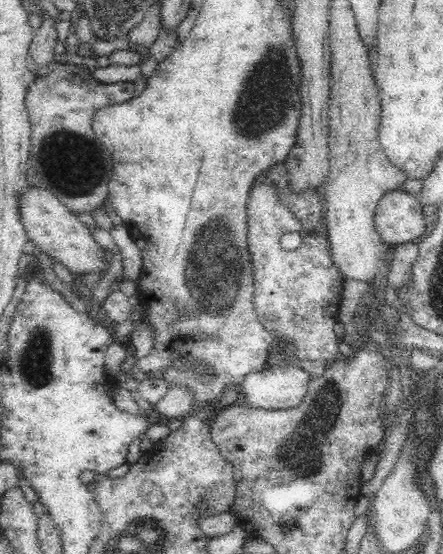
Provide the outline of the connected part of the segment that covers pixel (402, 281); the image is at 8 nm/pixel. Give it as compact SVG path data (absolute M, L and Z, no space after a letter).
M407 242L407 243L400 243L396 245L394 249L394 253L388 259L389 263L389 271L387 275L387 284L390 284L392 288L395 289L396 295L397 290L401 289L402 287L412 287L411 286L411 264L416 260L418 256L418 245L416 243Z

